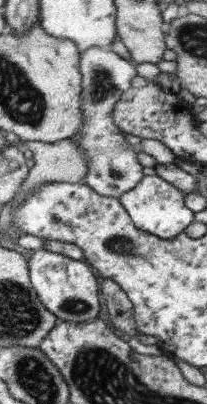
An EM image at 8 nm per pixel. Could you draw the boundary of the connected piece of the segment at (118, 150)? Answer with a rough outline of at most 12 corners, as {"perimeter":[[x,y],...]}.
{"perimeter":[[109,48],[79,53],[82,183],[117,198],[144,177],[112,116],[137,75]]}

